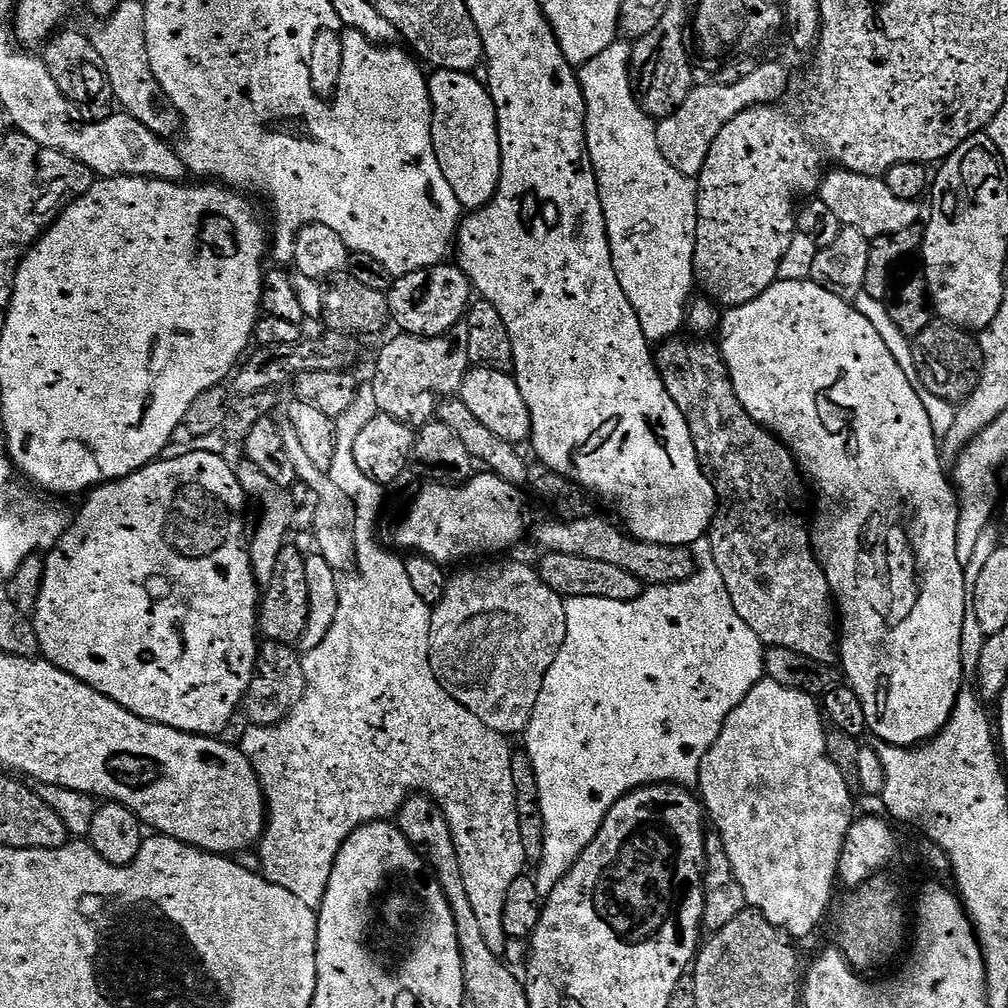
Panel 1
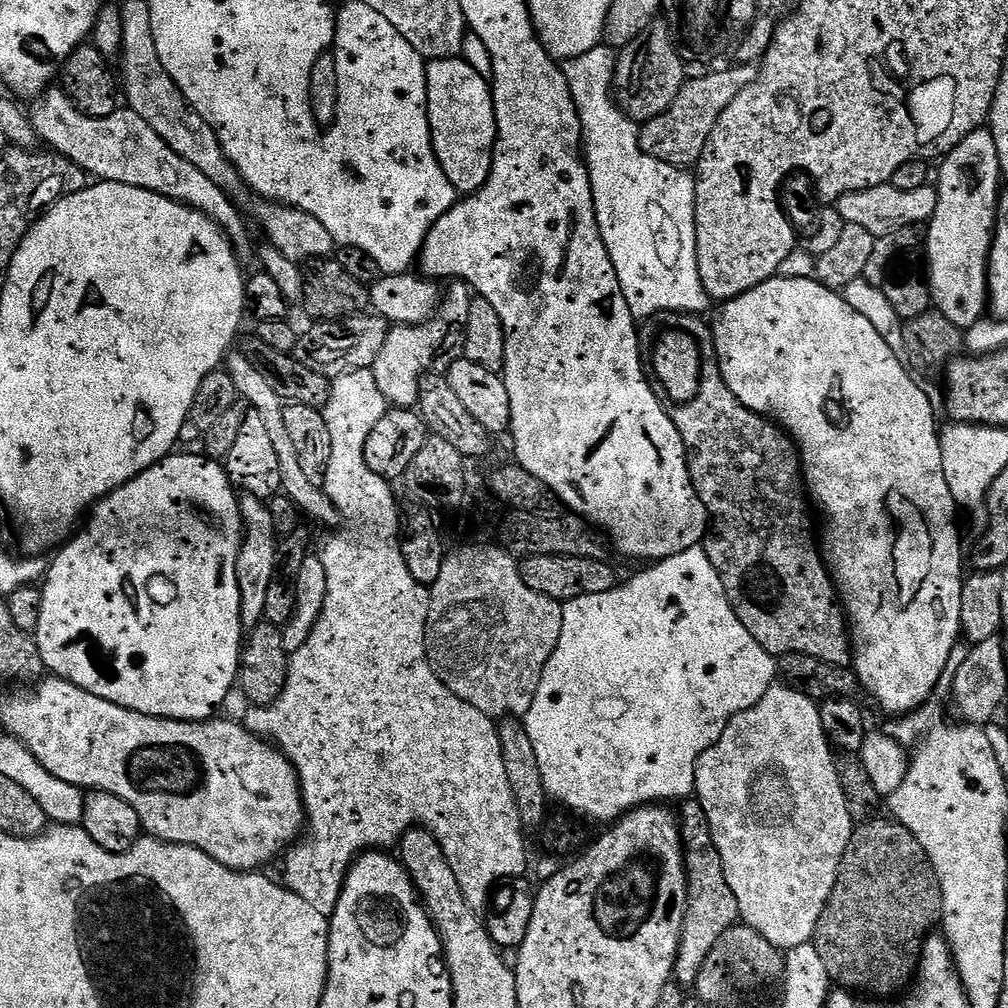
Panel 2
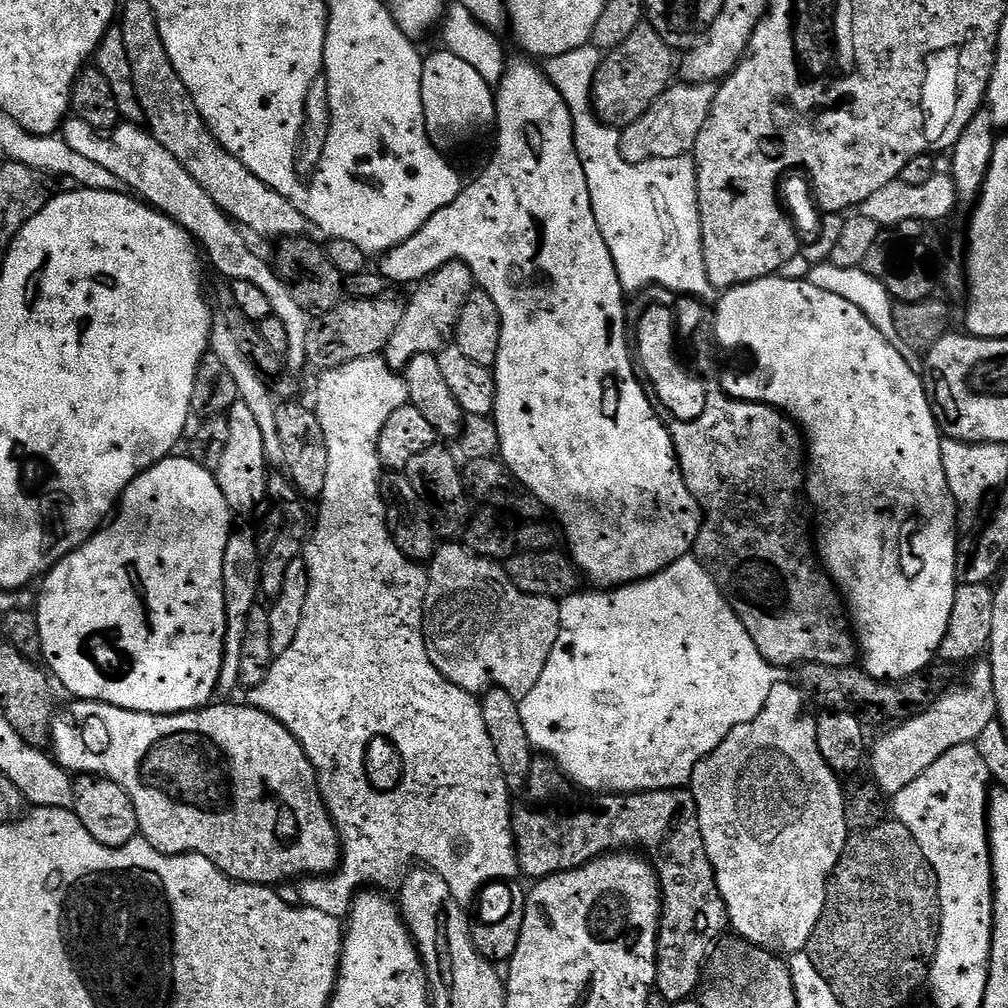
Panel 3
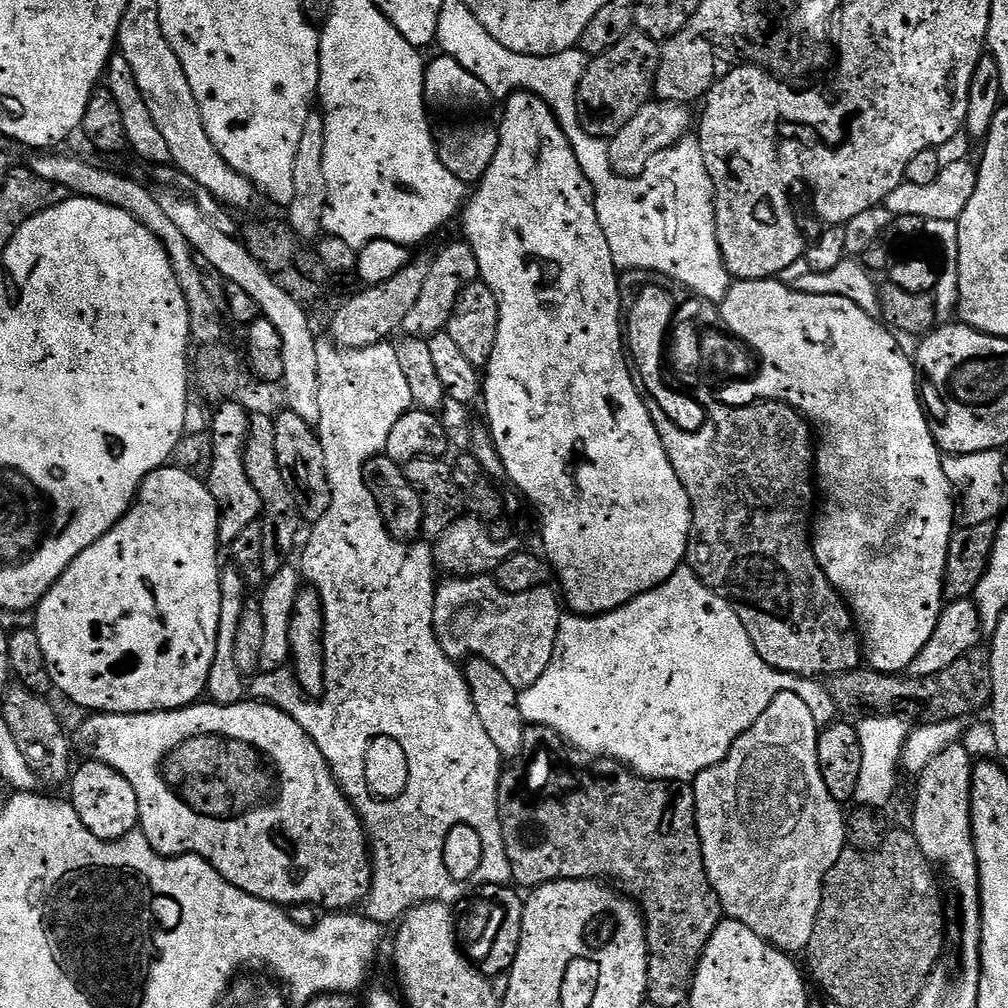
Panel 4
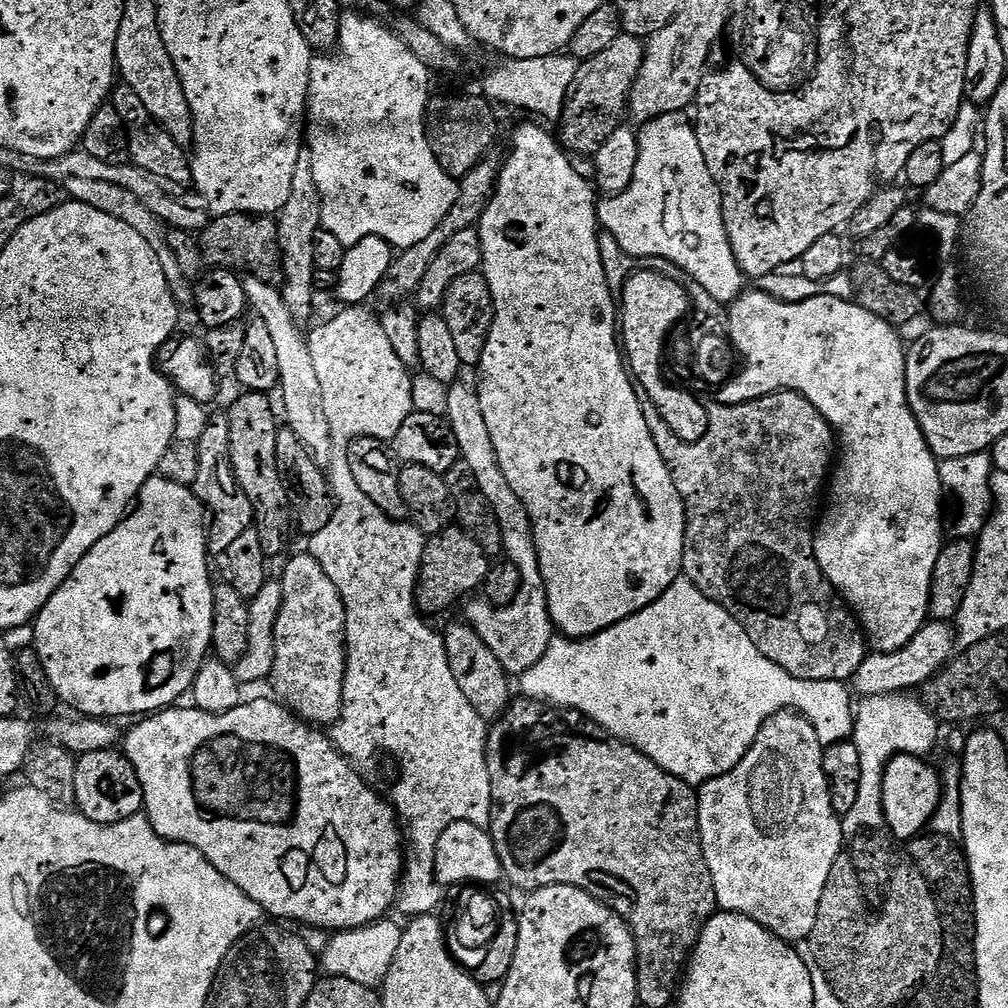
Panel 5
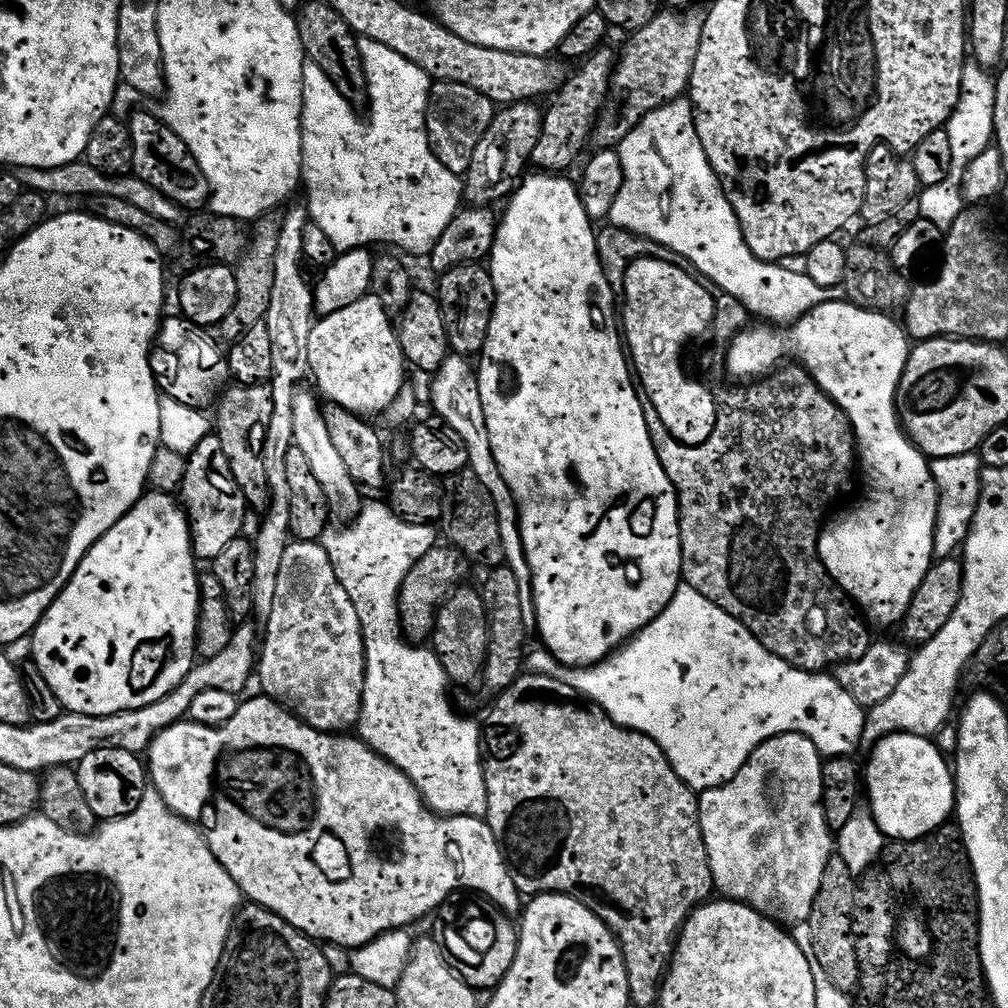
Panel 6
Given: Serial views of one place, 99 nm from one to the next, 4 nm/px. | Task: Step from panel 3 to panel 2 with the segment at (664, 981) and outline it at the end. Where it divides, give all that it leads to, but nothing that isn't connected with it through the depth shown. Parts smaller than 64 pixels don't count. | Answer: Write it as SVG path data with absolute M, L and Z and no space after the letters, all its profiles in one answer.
M695 798L683 801L681 808L684 809L679 809L678 823L684 849L684 869L688 872L688 905L682 922L674 980L681 986L692 986L698 978L698 970L702 970L702 962L710 958L710 950L714 950L718 938L740 920L740 911L738 898L734 898L734 890L730 890L730 882L726 882L722 854L718 854L718 846L714 846L706 810L702 810L700 801Z

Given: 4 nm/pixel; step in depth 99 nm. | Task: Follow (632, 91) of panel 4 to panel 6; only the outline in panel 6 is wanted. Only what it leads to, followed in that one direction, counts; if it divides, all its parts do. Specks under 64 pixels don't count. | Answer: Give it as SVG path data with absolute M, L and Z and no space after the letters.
M601 46L579 65L580 68L571 73L564 84L561 85L558 92L555 93L554 100L556 104L552 104L546 108L544 112L544 125L542 126L542 134L538 138L538 146L534 146L534 154L531 163L537 164L539 171L544 174L564 174L569 170L568 167L579 158L585 155L584 147L589 147L592 138L592 128L596 124L596 119L604 110L604 105L608 103L610 95L610 81L612 71L616 69L618 56L615 51L611 52L608 46Z

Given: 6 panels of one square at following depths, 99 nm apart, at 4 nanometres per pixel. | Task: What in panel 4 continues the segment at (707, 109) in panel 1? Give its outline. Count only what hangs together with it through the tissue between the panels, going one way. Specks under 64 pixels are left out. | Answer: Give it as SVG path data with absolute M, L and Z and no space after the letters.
M653 99L642 106L618 134L614 134L607 141L606 146L610 150L610 166L616 172L617 177L631 178L640 176L642 170L646 170L646 162L654 158L662 150L672 148L677 142L689 135L694 128L694 112L686 104L671 104L665 100Z

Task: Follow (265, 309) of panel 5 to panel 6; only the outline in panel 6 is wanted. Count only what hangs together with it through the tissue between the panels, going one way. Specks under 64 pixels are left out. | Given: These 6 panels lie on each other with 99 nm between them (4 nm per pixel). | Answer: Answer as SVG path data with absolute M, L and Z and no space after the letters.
M297 391L294 398L294 446L302 450L302 454L306 454L306 459L310 462L310 470L314 470L314 478L318 478L322 490L326 490L331 515L341 516L341 521L344 522L351 521L360 514L362 489L354 482L354 478L350 478L350 470L346 470L342 457L338 454L334 442L330 439L330 434L326 431L322 404L317 393L304 391Z

